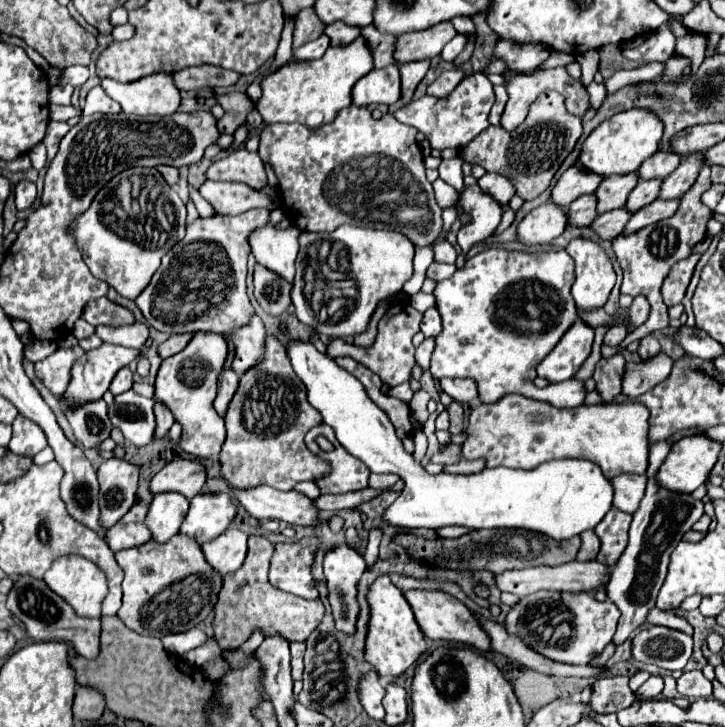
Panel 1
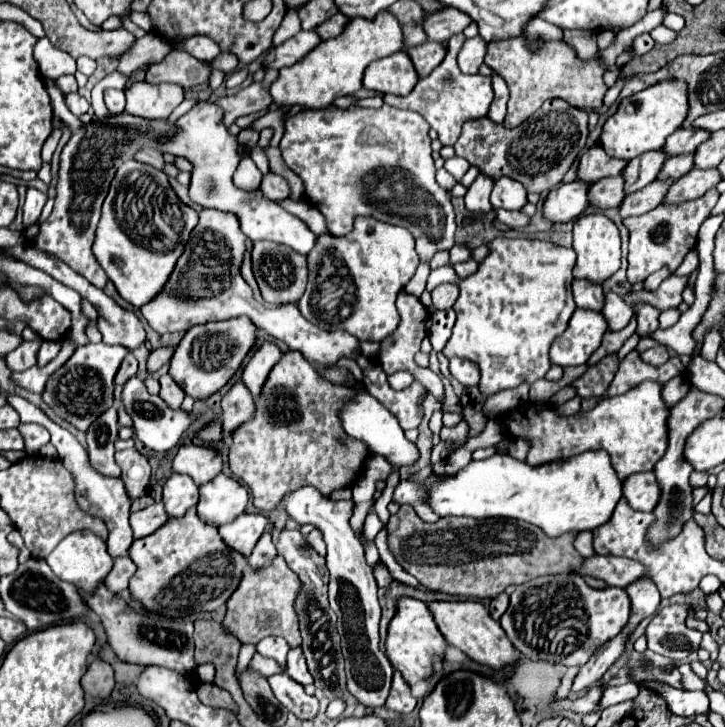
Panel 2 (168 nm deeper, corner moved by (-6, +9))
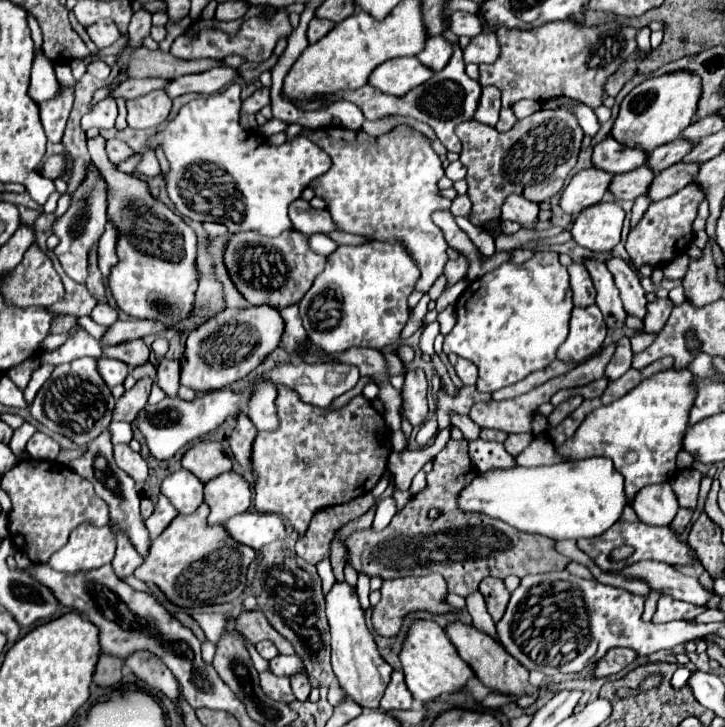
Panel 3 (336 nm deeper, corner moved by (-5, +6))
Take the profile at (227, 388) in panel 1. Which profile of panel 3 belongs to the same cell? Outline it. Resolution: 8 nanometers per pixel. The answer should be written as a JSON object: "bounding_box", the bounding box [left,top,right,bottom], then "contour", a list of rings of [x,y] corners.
{"bounding_box":[229,414,257,470],"contour":[[[239,414],[237,428],[233,430],[233,434],[229,438],[229,446],[231,446],[237,462],[245,470],[251,470],[251,446],[253,446],[255,436],[257,436],[257,428],[251,424],[251,420],[247,416]]]}

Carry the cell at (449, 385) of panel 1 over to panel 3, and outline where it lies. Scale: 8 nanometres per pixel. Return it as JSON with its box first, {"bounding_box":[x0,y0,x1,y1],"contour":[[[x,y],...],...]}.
{"bounding_box":[449,354,477,384],"contour":[[[449,354],[449,362],[457,370],[457,376],[463,380],[463,384],[475,384],[477,382],[477,366],[471,360],[465,360],[457,354]]]}

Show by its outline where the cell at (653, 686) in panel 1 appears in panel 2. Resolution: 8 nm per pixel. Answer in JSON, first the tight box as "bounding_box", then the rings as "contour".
{"bounding_box":[596,681,638,711],"contour":[[[630,681],[626,685],[616,685],[616,687],[608,687],[602,695],[602,701],[600,701],[600,707],[596,711],[602,711],[610,705],[616,705],[616,703],[622,703],[622,701],[628,701],[628,699],[634,699],[638,695],[638,683]]]}

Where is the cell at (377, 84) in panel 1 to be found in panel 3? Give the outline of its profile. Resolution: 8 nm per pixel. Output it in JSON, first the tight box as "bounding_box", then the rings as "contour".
{"bounding_box":[369,58,435,96],"contour":[[[391,58],[373,70],[369,84],[381,92],[403,96],[411,88],[427,82],[435,72],[421,66],[417,58]]]}

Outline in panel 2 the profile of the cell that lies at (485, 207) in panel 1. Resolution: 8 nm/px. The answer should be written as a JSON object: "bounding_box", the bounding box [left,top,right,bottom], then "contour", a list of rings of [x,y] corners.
{"bounding_box":[496,209,530,229],"contour":[[[496,209],[496,219],[504,225],[508,225],[510,229],[518,229],[524,227],[530,219],[526,215],[522,215],[520,211],[504,211],[504,209]]]}

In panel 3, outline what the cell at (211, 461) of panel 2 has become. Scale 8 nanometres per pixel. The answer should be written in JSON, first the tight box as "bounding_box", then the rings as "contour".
{"bounding_box":[181,440,231,482],"contour":[[[211,440],[197,442],[195,446],[191,446],[185,452],[181,464],[185,470],[193,472],[201,482],[209,482],[219,474],[231,470],[231,458],[225,454],[219,442]]]}

